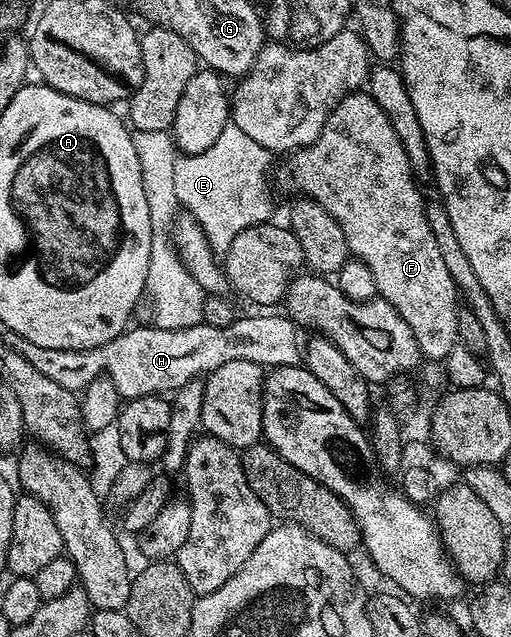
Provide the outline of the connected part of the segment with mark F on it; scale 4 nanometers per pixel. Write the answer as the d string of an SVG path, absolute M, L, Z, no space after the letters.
M356 91L348 93L328 113L327 122L319 138L313 144L290 154L288 161L291 161L287 165L288 183L299 192L299 195L317 202L321 207L325 207L325 211L329 211L329 215L333 215L333 219L337 219L341 231L345 231L345 243L349 243L351 257L357 261L364 261L369 267L369 271L373 273L373 279L377 281L376 294L382 300L388 301L409 323L409 327L417 339L419 350L422 351L424 358L430 359L432 357L435 363L442 362L443 358L449 355L449 351L453 351L453 347L459 341L460 306L455 305L455 301L457 302L457 290L449 271L445 268L445 262L441 260L441 250L437 248L437 239L433 239L433 231L429 227L425 197L419 194L420 186L417 184L413 174L411 174L409 159L405 155L405 147L401 147L401 139L397 139L397 131L393 131L393 123L389 119L389 115L385 115L385 111L381 111L381 107L371 97L370 92Z

